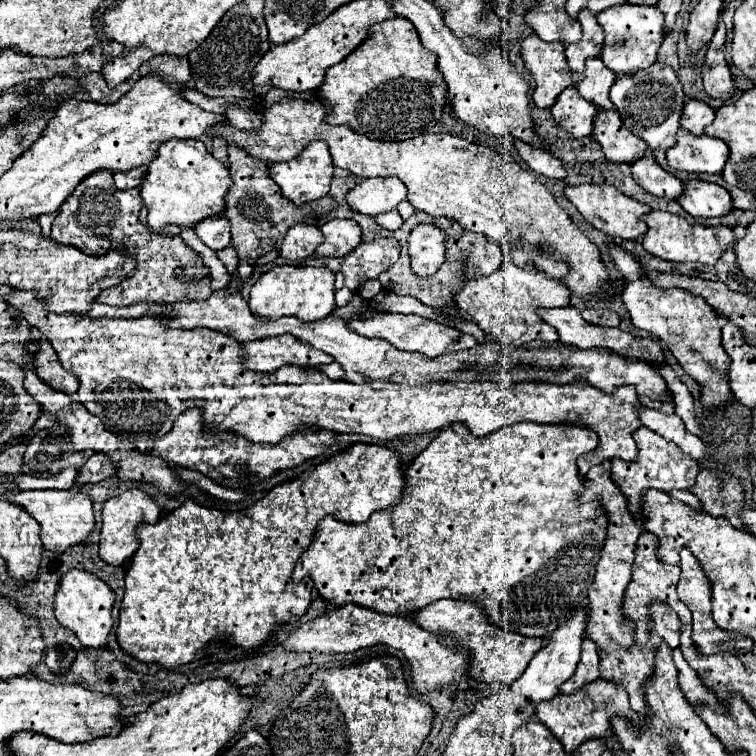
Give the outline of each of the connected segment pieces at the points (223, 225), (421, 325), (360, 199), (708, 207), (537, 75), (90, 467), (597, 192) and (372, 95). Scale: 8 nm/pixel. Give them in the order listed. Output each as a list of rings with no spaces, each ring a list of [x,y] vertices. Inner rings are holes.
[[[224,214],[196,222],[194,232],[212,250],[220,250],[230,244],[230,220]]]
[[[380,312],[376,316],[370,318],[362,318],[362,316],[352,316],[348,322],[348,328],[354,330],[360,336],[366,338],[380,338],[386,340],[390,344],[394,344],[398,350],[410,350],[410,352],[420,352],[426,354],[430,358],[446,354],[446,352],[458,352],[462,348],[472,348],[476,344],[474,336],[468,336],[464,332],[460,332],[454,326],[446,326],[422,316],[406,316],[406,314],[392,314],[392,312]]]
[[[366,178],[346,198],[354,210],[376,216],[394,210],[398,202],[406,200],[406,186],[400,178]]]
[[[704,180],[686,182],[686,192],[678,202],[694,218],[718,218],[734,208],[732,196],[726,188]]]
[[[532,34],[522,42],[522,60],[534,82],[532,100],[536,108],[550,110],[558,94],[574,86],[574,74],[566,64],[564,44],[544,42]]]
[[[92,454],[88,458],[88,462],[80,468],[80,474],[76,478],[76,484],[88,484],[88,482],[100,482],[108,476],[112,476],[116,472],[116,468],[112,466],[114,462],[110,462],[106,458],[106,454]]]
[[[594,184],[566,186],[564,194],[578,208],[578,212],[584,216],[584,220],[588,224],[592,224],[594,228],[598,228],[610,236],[624,238],[624,240],[638,240],[648,230],[648,226],[642,222],[642,216],[648,214],[652,208],[648,204],[642,204],[642,202],[618,192],[616,188],[610,188],[606,184],[602,184],[602,186],[594,186]]]
[[[396,16],[370,28],[370,36],[342,62],[328,68],[320,86],[320,102],[326,108],[330,124],[348,124],[354,132],[376,140],[406,140],[428,132],[442,116],[446,106],[446,82],[436,66],[436,56],[422,48],[416,28],[410,20]]]

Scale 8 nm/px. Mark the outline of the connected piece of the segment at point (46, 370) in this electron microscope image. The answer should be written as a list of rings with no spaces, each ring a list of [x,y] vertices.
[[[48,340],[38,342],[38,352],[34,354],[34,358],[36,358],[38,376],[42,376],[42,380],[46,380],[48,384],[52,384],[54,388],[60,388],[64,392],[76,392],[76,388],[78,388],[76,376],[66,372],[62,368],[62,364],[58,364],[58,356]]]

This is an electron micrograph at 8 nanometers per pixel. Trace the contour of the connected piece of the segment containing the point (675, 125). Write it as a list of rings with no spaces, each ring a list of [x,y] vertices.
[[[660,62],[634,74],[618,76],[614,86],[610,88],[610,100],[620,112],[624,126],[638,134],[652,150],[668,150],[676,144],[684,98],[686,96],[682,92],[682,84],[678,82],[674,70]]]

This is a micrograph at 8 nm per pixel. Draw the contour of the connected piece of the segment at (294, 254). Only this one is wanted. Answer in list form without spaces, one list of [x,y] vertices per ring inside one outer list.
[[[294,224],[286,238],[284,238],[284,244],[280,248],[280,254],[288,260],[298,260],[298,258],[306,258],[310,256],[316,246],[324,240],[322,232],[316,228],[316,226],[310,226],[310,224]]]

